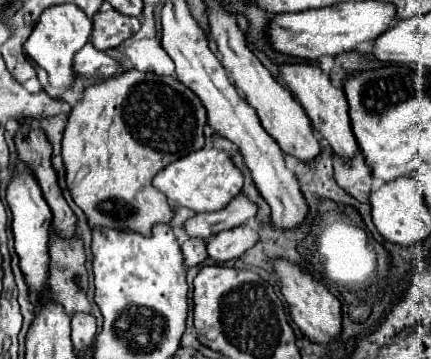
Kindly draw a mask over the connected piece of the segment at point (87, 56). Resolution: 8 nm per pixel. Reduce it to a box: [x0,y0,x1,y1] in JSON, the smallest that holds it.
[74,42,120,80]

